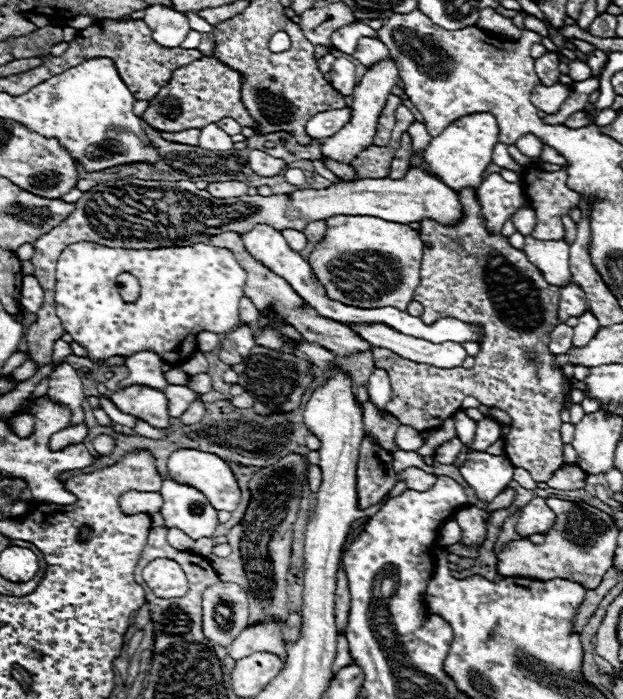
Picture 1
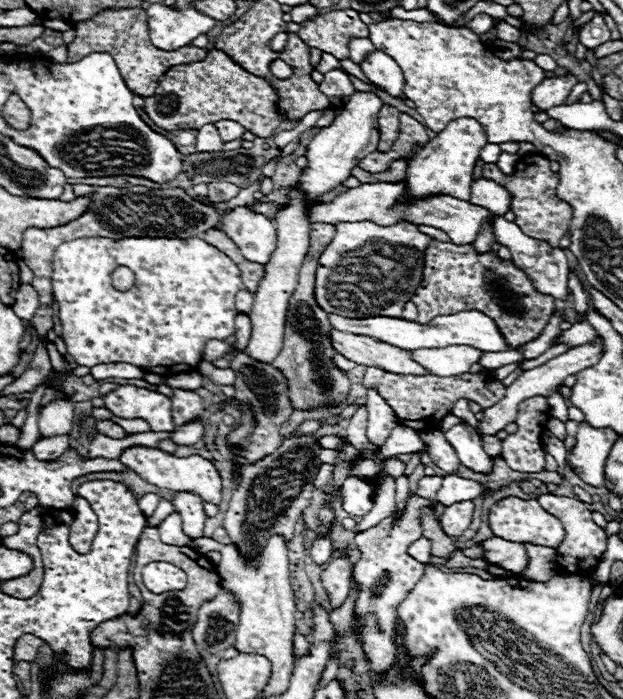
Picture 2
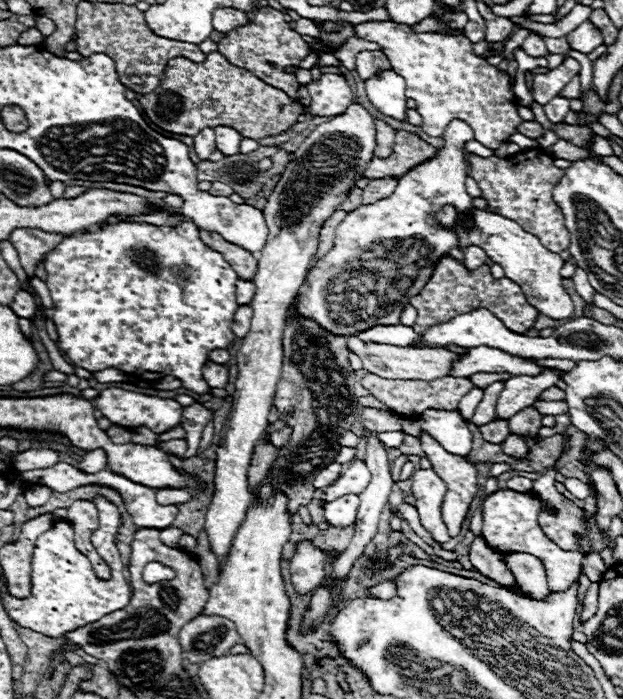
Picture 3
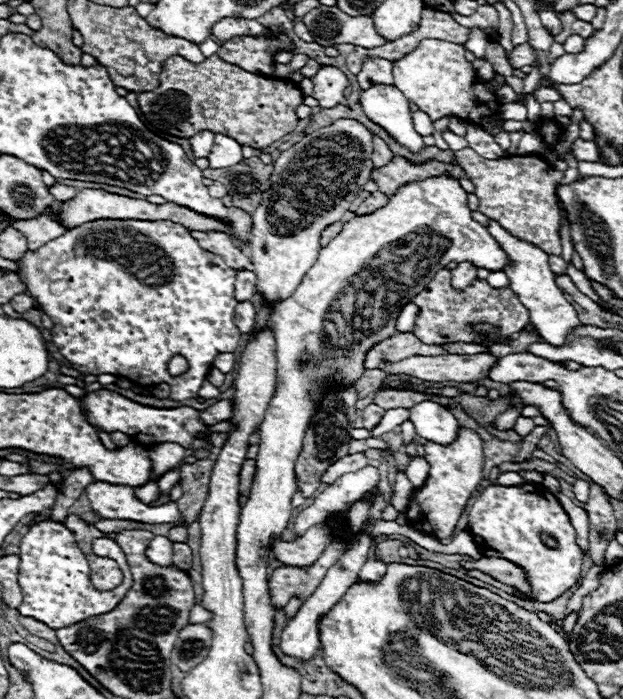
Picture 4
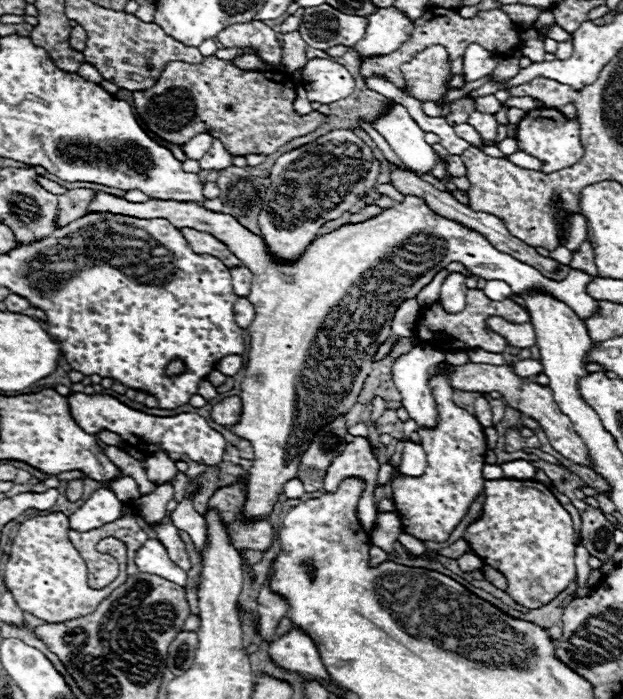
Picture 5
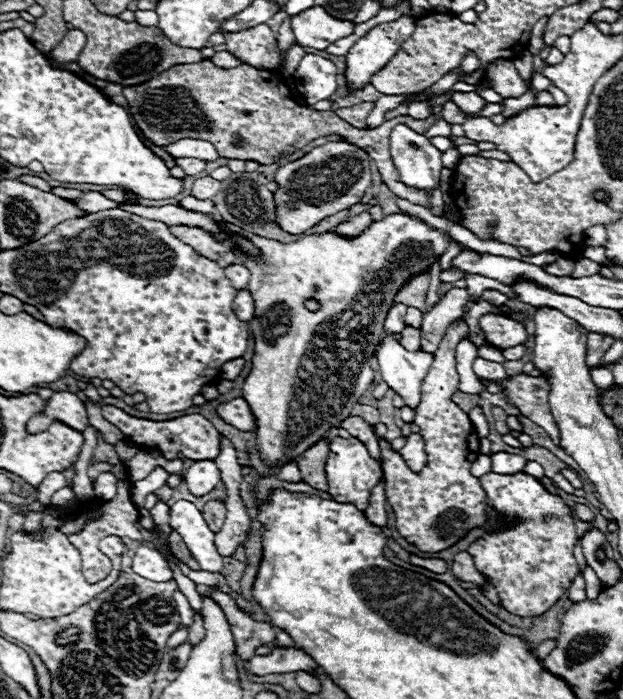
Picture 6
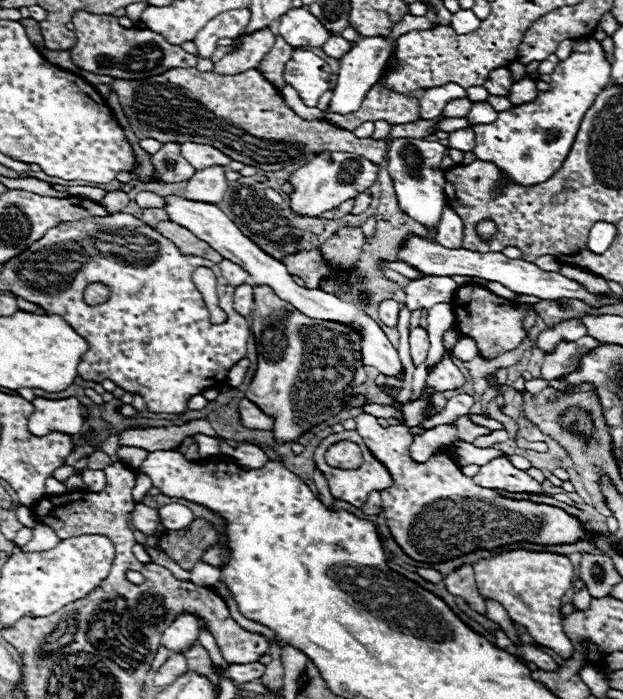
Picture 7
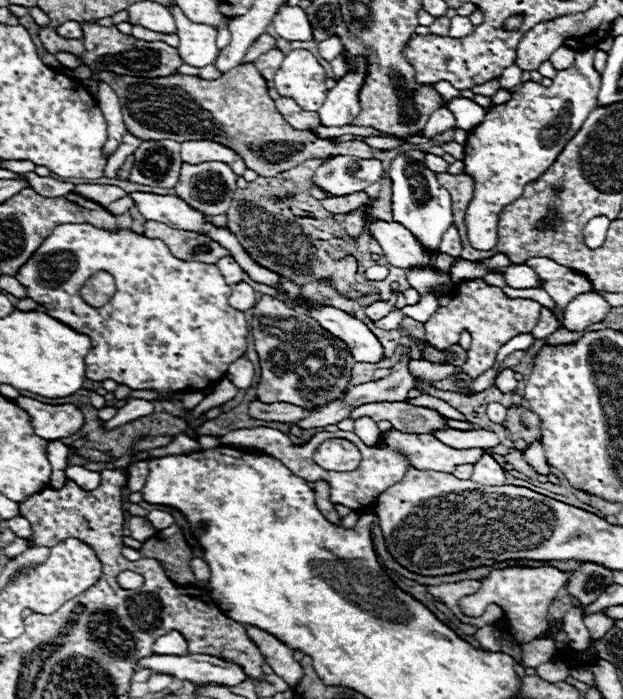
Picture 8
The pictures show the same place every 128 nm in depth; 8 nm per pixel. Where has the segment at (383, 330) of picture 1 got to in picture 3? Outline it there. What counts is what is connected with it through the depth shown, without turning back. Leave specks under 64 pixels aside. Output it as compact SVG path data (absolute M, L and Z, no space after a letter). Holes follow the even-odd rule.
M478 346L470 348L468 354L464 354L464 360L456 362L452 368L452 376L468 378L476 372L508 372L510 376L536 376L544 370L544 366L536 364L534 360L524 360L520 356L504 354L500 350Z

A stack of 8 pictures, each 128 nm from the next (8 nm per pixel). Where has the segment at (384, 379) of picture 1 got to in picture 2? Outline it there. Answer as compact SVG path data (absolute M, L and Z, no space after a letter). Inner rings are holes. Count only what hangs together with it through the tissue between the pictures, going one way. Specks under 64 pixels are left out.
M368 390L366 408L368 408L368 430L366 430L366 436L376 446L376 450L380 450L384 446L386 438L390 436L390 432L400 422L396 418L396 414L392 414L388 404L374 390Z

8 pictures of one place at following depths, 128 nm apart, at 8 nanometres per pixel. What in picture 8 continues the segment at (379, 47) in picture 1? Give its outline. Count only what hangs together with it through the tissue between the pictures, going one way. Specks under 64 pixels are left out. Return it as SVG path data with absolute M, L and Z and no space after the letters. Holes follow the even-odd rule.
M410 150L410 152L400 154L398 158L392 160L388 176L392 180L394 222L412 230L414 238L418 238L418 242L424 248L428 248L432 252L440 252L442 234L452 226L452 198L450 198L448 190L438 184L434 172L426 168L424 152Z

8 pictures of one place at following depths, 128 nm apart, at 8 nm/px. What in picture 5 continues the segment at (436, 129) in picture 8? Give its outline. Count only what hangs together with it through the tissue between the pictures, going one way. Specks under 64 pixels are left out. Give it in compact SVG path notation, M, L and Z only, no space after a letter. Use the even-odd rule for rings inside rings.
M490 94L490 96L478 96L474 98L474 110L486 112L486 114L496 114L500 110L500 102Z

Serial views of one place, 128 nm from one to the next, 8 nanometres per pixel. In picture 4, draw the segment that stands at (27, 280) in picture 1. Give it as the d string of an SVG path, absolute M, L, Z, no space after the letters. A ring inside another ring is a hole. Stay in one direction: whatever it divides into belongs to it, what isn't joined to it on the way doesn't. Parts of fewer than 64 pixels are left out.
M16 294L16 296L10 300L10 304L12 304L12 308L14 308L16 312L26 312L26 310L30 310L30 308L34 306L34 300L32 300L28 294Z

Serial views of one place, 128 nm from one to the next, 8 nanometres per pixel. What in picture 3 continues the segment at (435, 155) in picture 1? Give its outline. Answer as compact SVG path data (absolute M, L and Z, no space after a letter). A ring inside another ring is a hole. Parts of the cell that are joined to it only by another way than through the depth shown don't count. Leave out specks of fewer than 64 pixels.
M452 120L442 138L446 146L438 156L402 176L392 196L348 212L336 228L334 248L314 264L298 290L296 314L300 318L312 318L340 336L356 336L372 326L394 326L406 308L404 298L420 294L436 262L452 248L466 250L460 248L454 230L436 222L436 214L446 204L452 204L458 214L472 212L472 198L464 186L468 176L464 144L474 140L474 132L466 122Z

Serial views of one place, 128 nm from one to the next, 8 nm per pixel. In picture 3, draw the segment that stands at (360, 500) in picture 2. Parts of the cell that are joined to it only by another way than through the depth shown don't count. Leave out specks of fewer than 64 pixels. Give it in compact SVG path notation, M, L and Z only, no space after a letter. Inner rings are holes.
M346 494L340 496L332 502L326 504L326 522L332 528L346 528L350 524L354 524L354 518L358 514L358 504L360 498L356 494Z

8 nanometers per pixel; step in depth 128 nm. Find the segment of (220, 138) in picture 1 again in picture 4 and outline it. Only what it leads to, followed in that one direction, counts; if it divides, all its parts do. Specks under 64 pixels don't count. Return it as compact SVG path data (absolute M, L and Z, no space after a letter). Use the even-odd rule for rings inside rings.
M204 130L204 132L196 134L196 136L192 136L190 144L192 144L192 152L194 152L196 158L206 158L210 154L210 150L212 150L214 134L208 132L208 130Z

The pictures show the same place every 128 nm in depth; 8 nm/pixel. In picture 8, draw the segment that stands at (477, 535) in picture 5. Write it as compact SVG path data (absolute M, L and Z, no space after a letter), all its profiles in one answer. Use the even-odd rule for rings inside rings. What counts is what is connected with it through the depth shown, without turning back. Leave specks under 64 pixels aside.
M482 454L480 460L474 462L472 482L484 484L484 486L502 486L504 478L506 478L504 468L490 454ZM542 566L542 568L500 568L500 570L492 570L488 578L482 580L482 588L472 594L472 596L464 596L460 598L458 606L462 610L464 616L480 616L484 612L484 608L494 602L498 604L508 620L510 632L516 636L518 642L526 644L530 640L534 640L540 632L546 630L548 620L546 620L546 610L550 606L550 602L554 600L554 596L558 594L558 590L566 584L568 576L556 568L550 566Z

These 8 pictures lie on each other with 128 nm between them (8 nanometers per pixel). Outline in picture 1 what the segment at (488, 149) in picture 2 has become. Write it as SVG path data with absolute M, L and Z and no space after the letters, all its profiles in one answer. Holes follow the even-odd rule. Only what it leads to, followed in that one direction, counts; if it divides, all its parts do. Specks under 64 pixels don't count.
M496 144L496 146L494 146L492 164L498 164L498 166L502 166L502 168L514 168L514 170L518 170L518 174L522 172L522 166L516 164L516 162L510 158L510 154L508 154L508 150L506 150L506 144Z

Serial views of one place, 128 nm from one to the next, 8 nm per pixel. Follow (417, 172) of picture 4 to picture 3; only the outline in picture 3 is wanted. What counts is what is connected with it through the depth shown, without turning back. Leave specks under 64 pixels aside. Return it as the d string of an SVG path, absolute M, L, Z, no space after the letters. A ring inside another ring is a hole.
M408 132L396 134L394 152L390 158L372 158L364 172L364 178L384 178L394 176L402 178L408 170L420 166L420 162L428 162L436 156L436 148L422 142L418 136Z

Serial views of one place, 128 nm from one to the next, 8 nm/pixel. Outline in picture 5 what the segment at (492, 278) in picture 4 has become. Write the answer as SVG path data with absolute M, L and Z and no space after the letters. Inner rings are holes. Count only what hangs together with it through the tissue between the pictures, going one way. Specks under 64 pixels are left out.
M488 280L486 286L484 286L484 294L488 294L488 298L492 298L492 300L502 302L504 298L510 298L512 296L512 290L502 280Z

